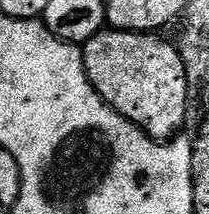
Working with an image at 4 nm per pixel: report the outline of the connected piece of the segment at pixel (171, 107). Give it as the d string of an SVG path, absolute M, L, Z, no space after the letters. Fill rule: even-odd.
M103 30L98 33L97 36L93 36L92 39L87 40L82 48L82 61L86 67L86 77L90 80L91 86L98 91L99 96L106 101L109 107L113 108L115 112L119 112L125 120L132 121L137 128L142 129L143 132L149 134L154 140L159 142L169 141L171 138L177 137L178 132L188 120L188 109L190 103L188 102L188 78L186 77L186 71L184 70L184 62L180 58L177 47L173 43L170 44L166 40L161 40L161 35L147 34L145 32L119 32L117 30Z

